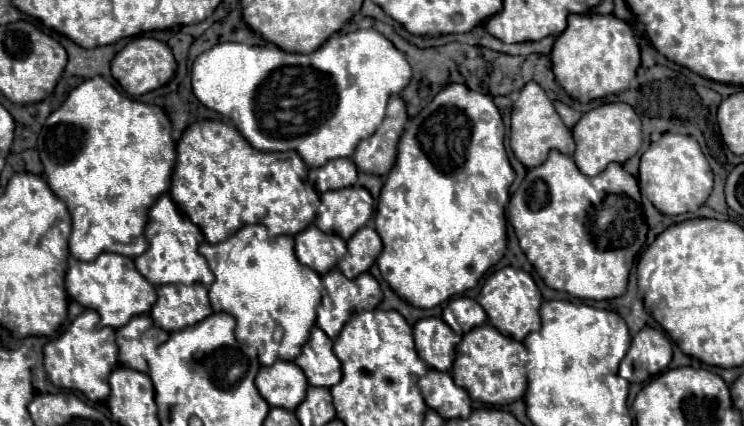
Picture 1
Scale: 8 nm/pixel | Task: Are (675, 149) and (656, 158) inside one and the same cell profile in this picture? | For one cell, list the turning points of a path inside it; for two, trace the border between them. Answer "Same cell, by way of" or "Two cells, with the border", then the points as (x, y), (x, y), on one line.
Same cell, by way of (667, 156)

